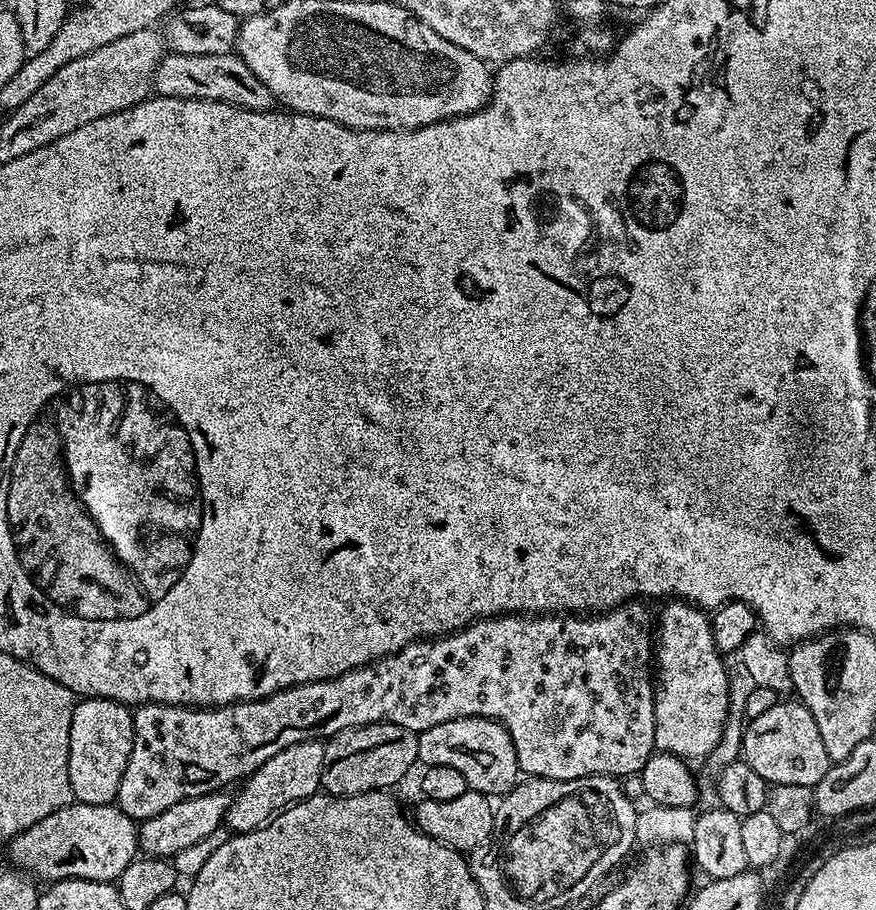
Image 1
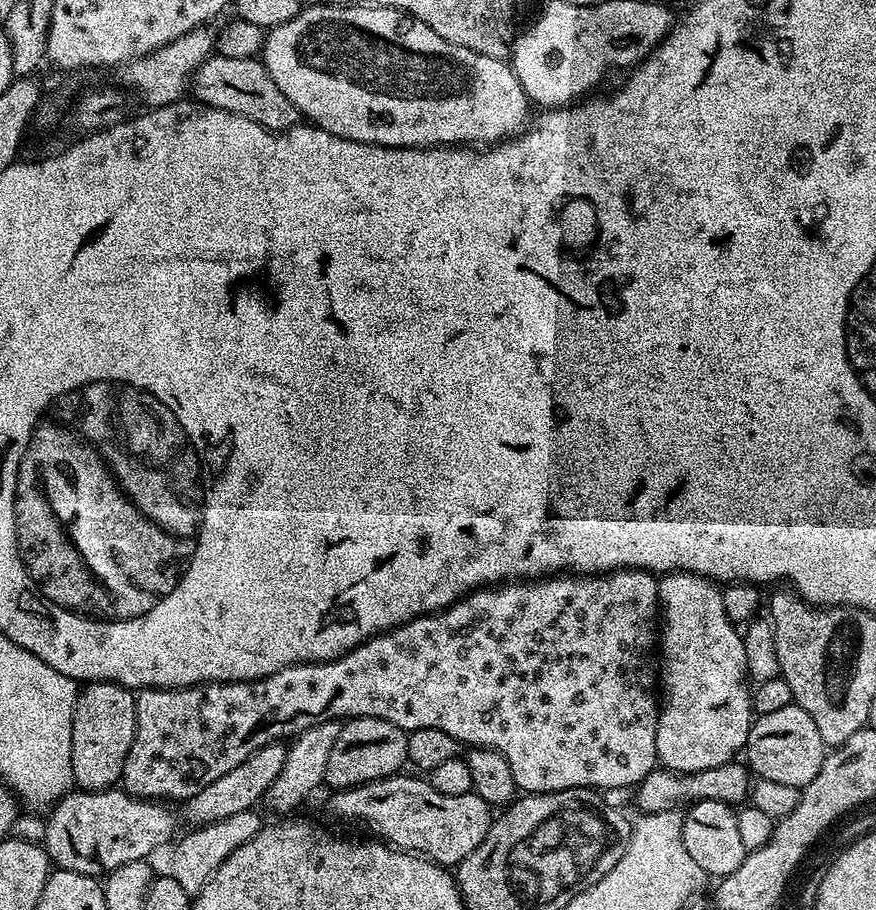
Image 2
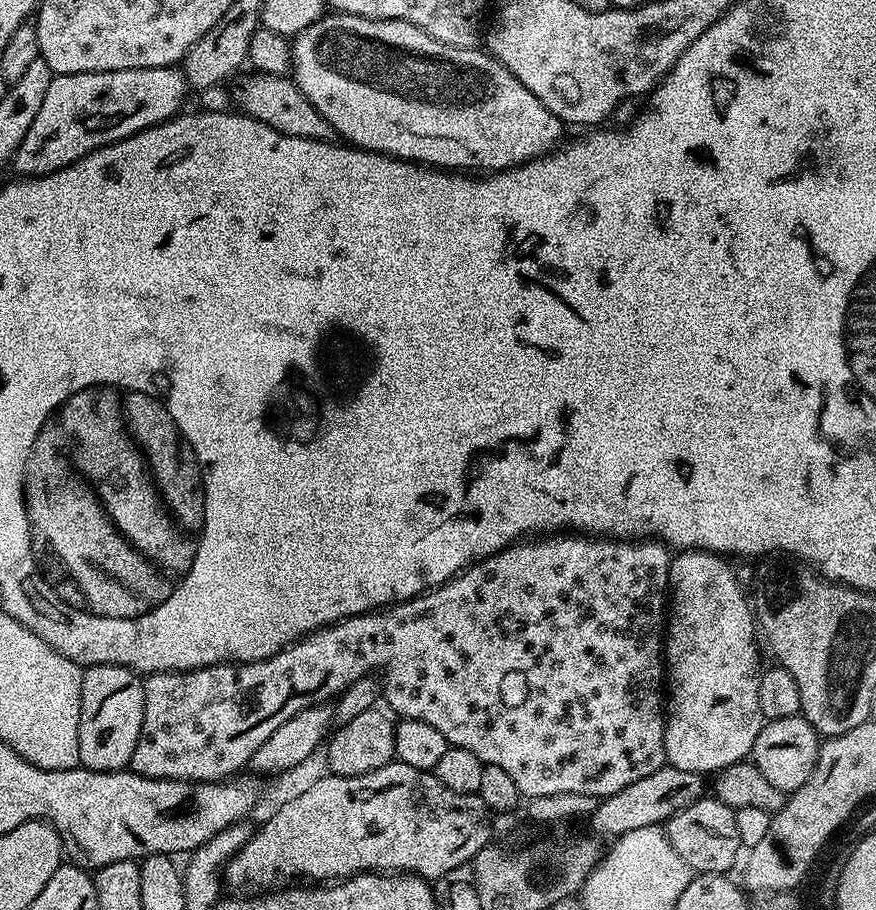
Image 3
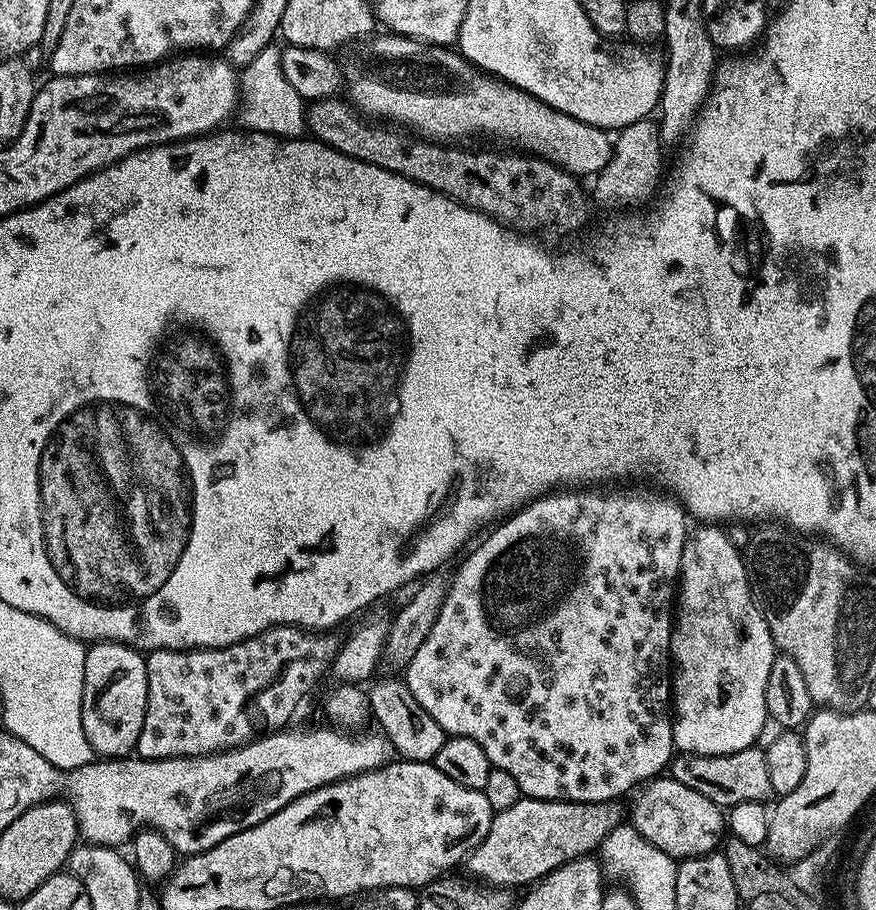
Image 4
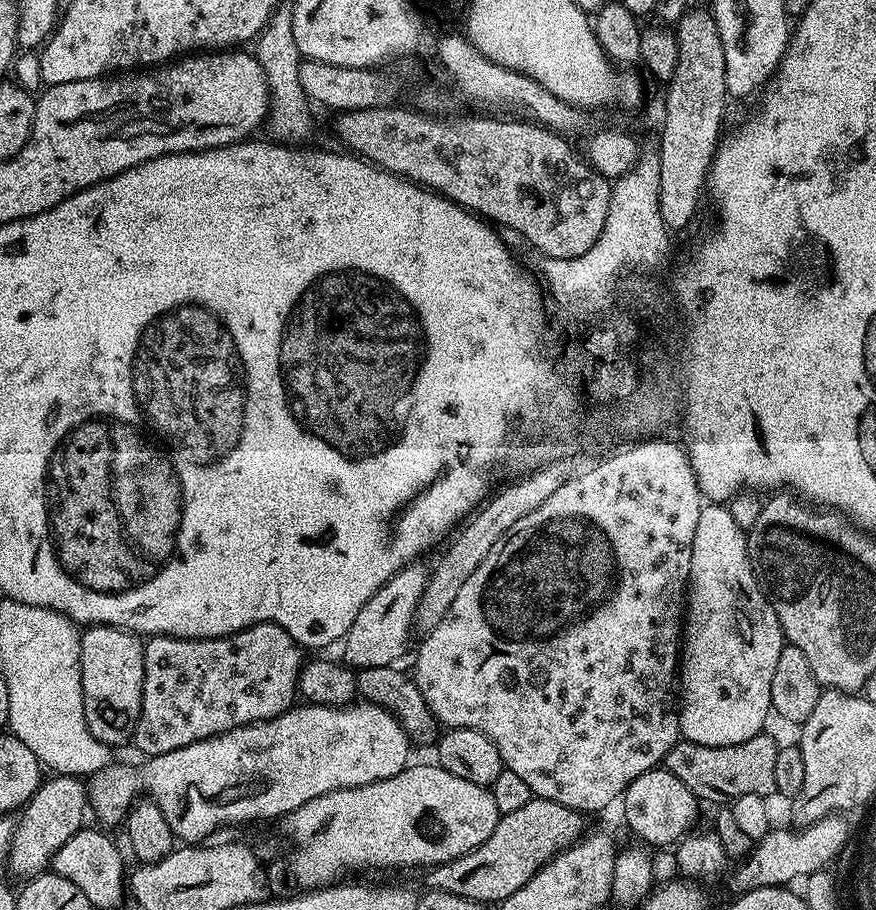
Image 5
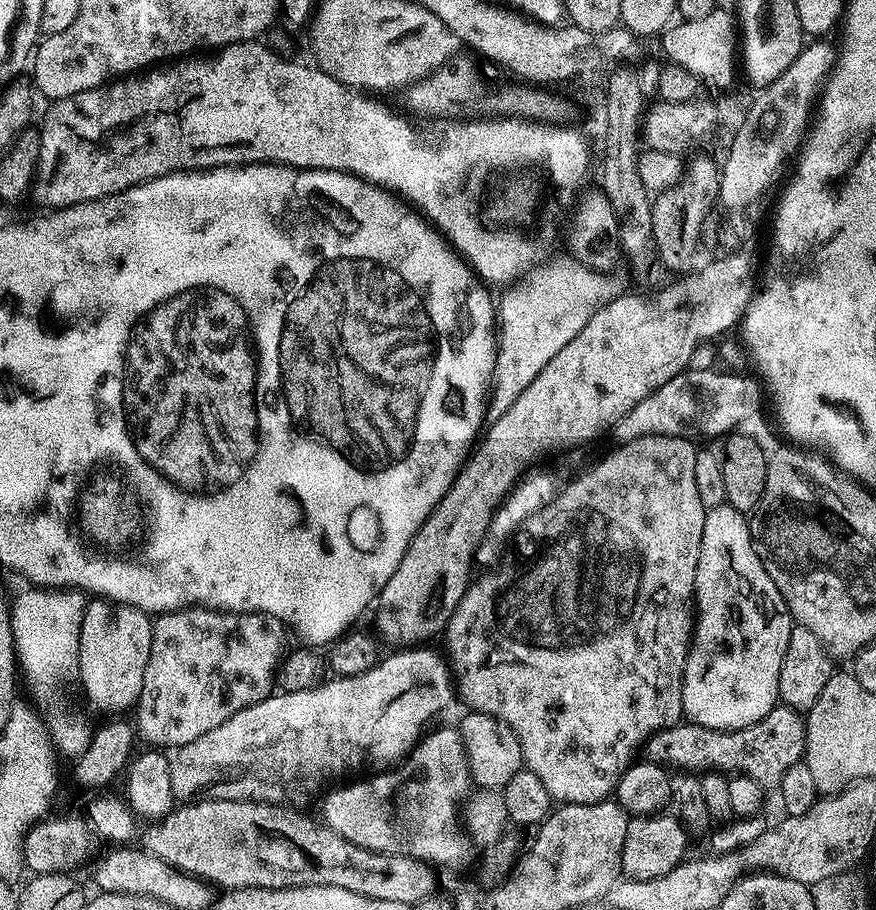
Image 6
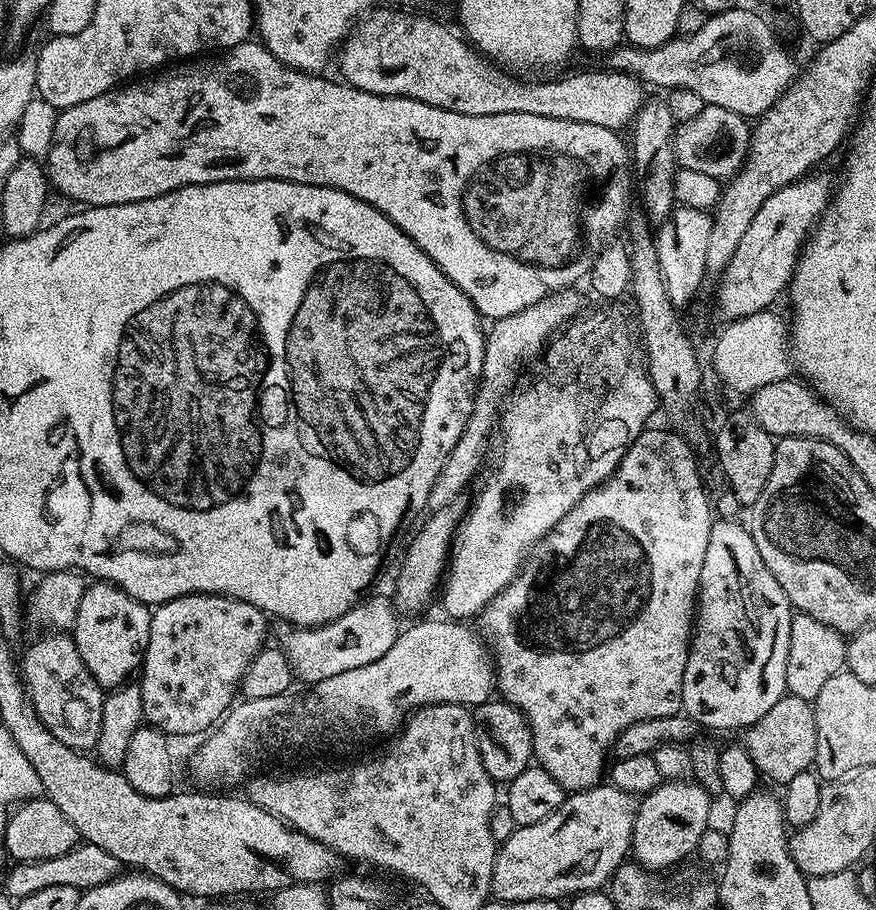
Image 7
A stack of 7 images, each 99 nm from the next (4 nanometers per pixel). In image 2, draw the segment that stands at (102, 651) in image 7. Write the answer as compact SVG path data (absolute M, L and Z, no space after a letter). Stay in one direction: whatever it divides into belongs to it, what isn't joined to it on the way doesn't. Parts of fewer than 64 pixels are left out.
M92 682L88 688L76 697L74 710L74 726L72 727L72 778L77 789L85 792L103 792L121 783L126 766L126 754L130 754L130 746L134 742L136 729L136 697L133 689L123 688L121 684Z

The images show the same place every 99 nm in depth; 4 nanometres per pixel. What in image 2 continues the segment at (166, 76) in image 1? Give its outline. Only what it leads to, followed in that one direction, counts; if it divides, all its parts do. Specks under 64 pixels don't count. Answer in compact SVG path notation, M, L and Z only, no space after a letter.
M219 54L209 56L192 74L190 96L193 101L211 108L250 118L250 122L258 122L258 126L268 128L271 132L285 132L287 128L296 127L302 120L294 102L290 102L290 98L278 90L274 78L270 78L260 58L226 58Z

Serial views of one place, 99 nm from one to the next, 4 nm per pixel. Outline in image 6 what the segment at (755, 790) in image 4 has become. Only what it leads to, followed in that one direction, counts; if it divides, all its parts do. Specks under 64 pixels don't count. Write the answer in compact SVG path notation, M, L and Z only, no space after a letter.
M783 706L772 708L766 718L733 732L719 732L691 722L681 722L673 728L656 732L648 740L647 759L661 766L672 763L676 770L684 774L739 774L765 786L776 786L790 766L801 763L805 723L801 713Z

